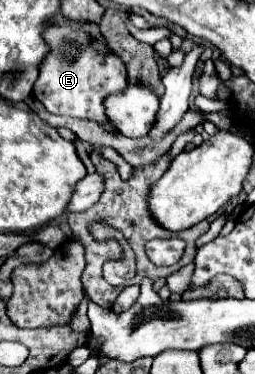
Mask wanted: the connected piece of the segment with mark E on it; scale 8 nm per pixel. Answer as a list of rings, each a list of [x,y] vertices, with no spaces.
[[[53,23],[45,33],[45,41],[51,45],[51,53],[39,67],[39,79],[35,81],[35,97],[53,115],[67,115],[77,119],[89,119],[99,123],[105,131],[119,135],[113,123],[105,115],[103,101],[107,95],[123,93],[129,85],[127,69],[123,61],[113,53],[97,53],[91,49],[91,33],[83,31],[79,23]]]

